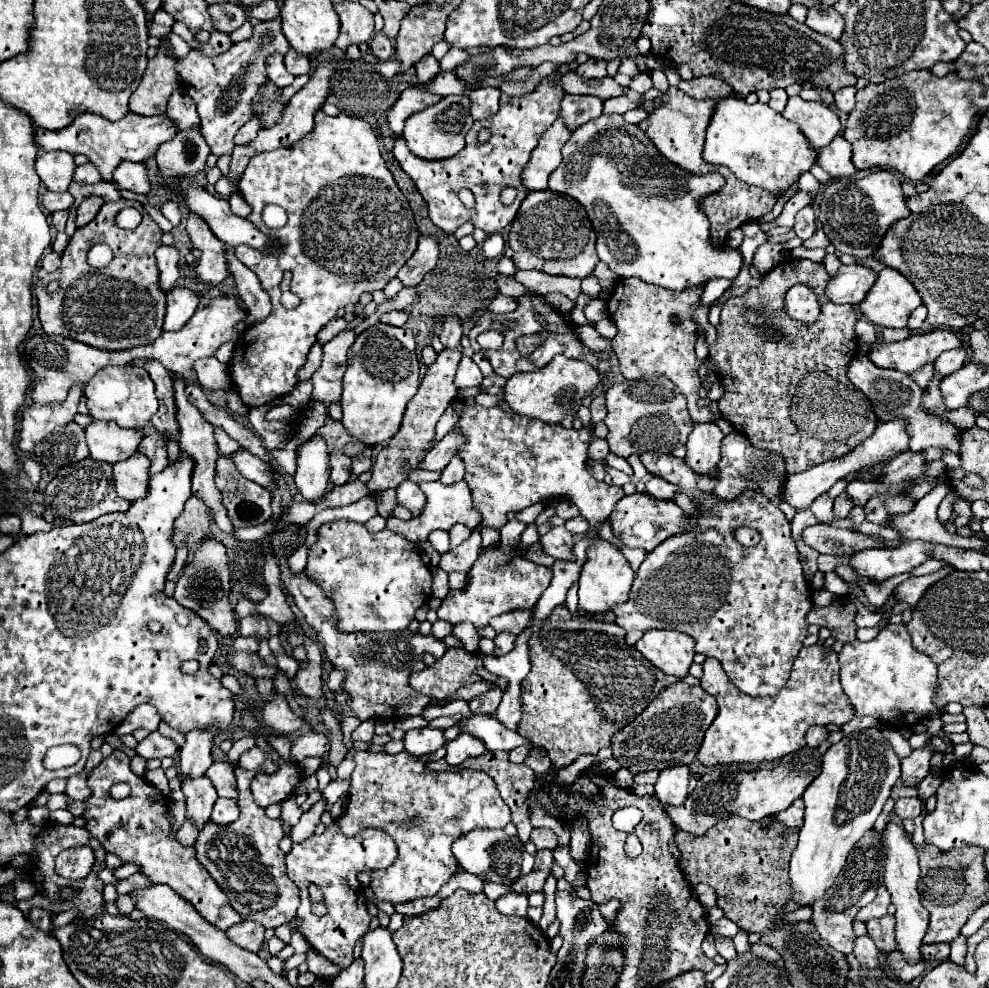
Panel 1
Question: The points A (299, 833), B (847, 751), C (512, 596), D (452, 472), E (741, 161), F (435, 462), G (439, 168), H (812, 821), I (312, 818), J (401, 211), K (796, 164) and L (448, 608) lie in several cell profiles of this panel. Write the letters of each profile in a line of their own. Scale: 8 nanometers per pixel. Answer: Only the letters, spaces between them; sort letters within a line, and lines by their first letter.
A I
B H
C L
D
E K
F
G
J

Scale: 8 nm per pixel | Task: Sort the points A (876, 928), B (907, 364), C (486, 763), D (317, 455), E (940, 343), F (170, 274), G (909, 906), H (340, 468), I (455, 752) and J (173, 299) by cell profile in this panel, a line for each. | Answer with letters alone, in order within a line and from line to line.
A
B E
C
D
F
G
H
I
J

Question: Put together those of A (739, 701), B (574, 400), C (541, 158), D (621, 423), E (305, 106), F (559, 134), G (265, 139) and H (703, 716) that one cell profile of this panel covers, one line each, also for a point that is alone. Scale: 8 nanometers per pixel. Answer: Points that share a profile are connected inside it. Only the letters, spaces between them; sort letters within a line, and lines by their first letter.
A
B
C F
D
E G
H

